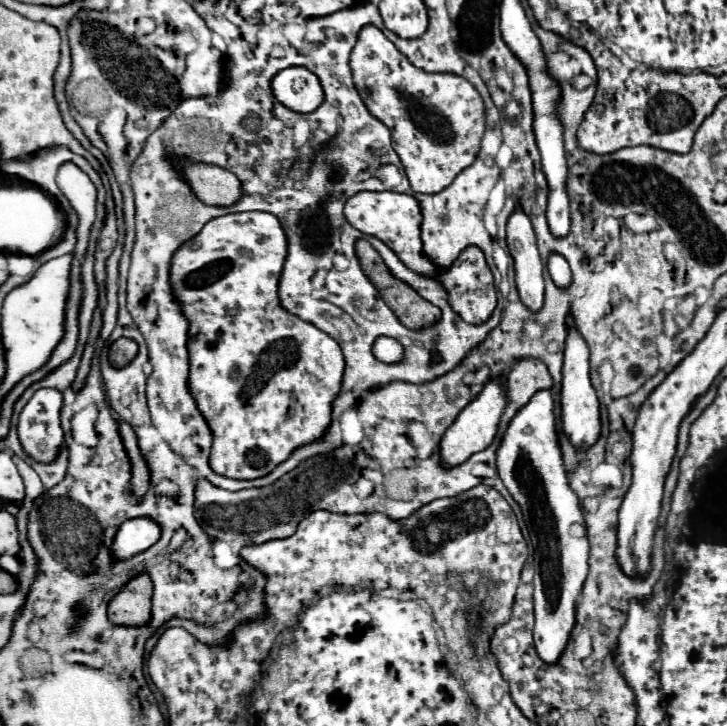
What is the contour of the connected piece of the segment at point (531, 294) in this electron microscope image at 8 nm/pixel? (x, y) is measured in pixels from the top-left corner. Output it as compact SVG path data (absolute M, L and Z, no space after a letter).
M514 210L512 216L508 218L506 242L514 258L516 286L520 300L526 304L530 312L536 312L544 304L544 276L536 246L536 234L524 210Z

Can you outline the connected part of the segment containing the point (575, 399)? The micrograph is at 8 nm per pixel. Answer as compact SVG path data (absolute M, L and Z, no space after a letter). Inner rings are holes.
M566 316L566 348L564 348L564 366L562 366L562 422L564 432L570 442L578 450L588 450L600 436L600 402L590 382L590 366L588 366L588 344L578 332L574 318Z

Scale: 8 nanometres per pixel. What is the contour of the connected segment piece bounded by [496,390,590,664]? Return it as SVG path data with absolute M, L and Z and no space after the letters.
M550 390L536 392L526 406L522 406L516 416L510 420L502 442L496 450L496 466L498 476L502 478L504 486L512 494L512 498L520 504L522 518L530 532L530 542L534 546L534 612L536 612L536 626L534 626L534 644L538 656L554 664L562 650L568 644L570 630L576 624L576 600L582 592L582 584L588 576L588 538L586 538L586 524L580 508L578 496L568 486L564 462L562 462L562 450L558 444L556 434L556 418L554 418L554 400Z

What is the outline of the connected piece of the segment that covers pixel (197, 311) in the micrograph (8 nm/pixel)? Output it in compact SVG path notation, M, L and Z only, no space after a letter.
M238 212L224 214L206 222L206 226L190 240L186 240L174 252L170 260L170 290L174 290L174 298L182 302L182 314L190 318L190 394L194 394L194 402L198 402L200 414L206 418L206 424L212 432L212 450L210 450L210 468L216 474L236 480L254 480L270 474L280 462L284 462L296 448L320 440L328 430L332 420L332 402L340 392L342 374L344 374L344 356L334 338L326 332L318 330L314 324L300 320L298 316L286 312L278 300L278 280L282 272L282 264L286 258L286 234L274 214L268 212Z

